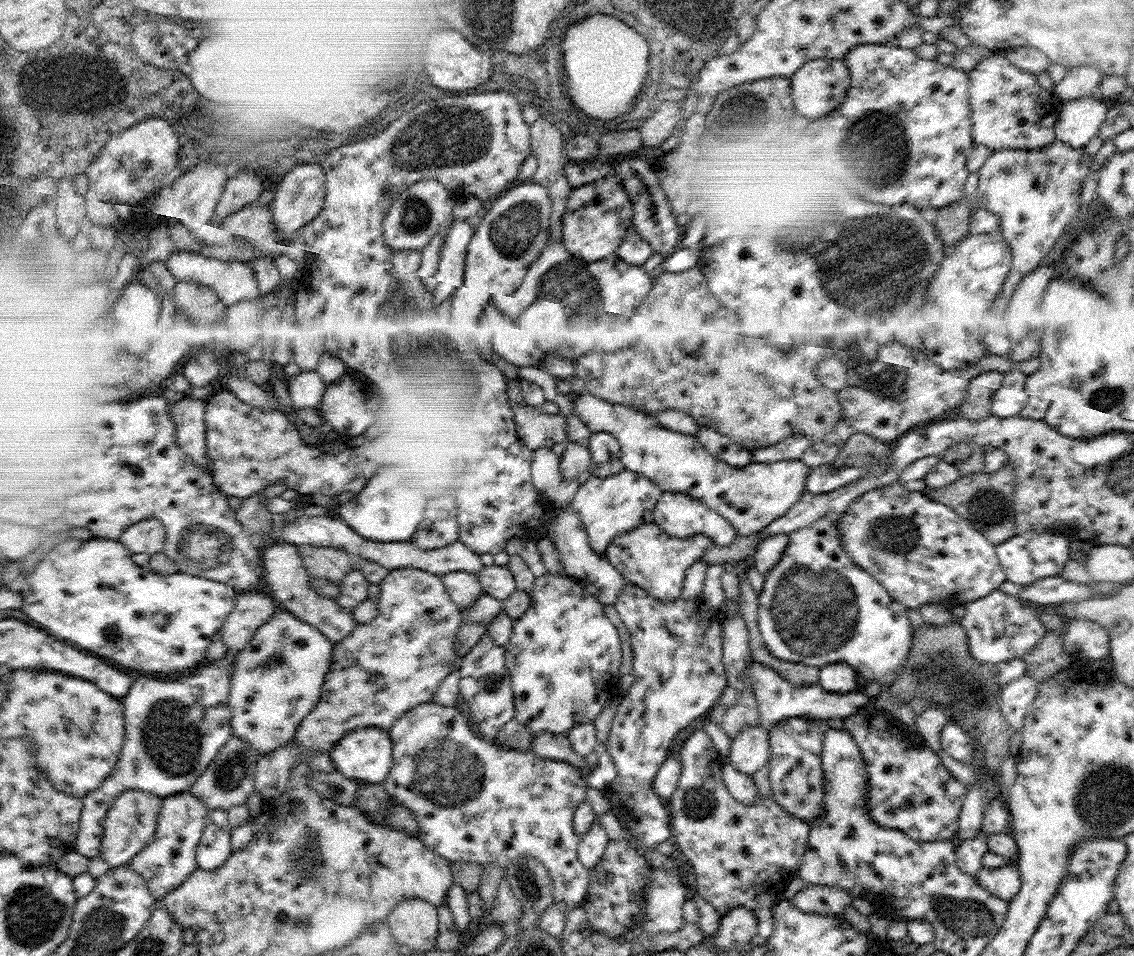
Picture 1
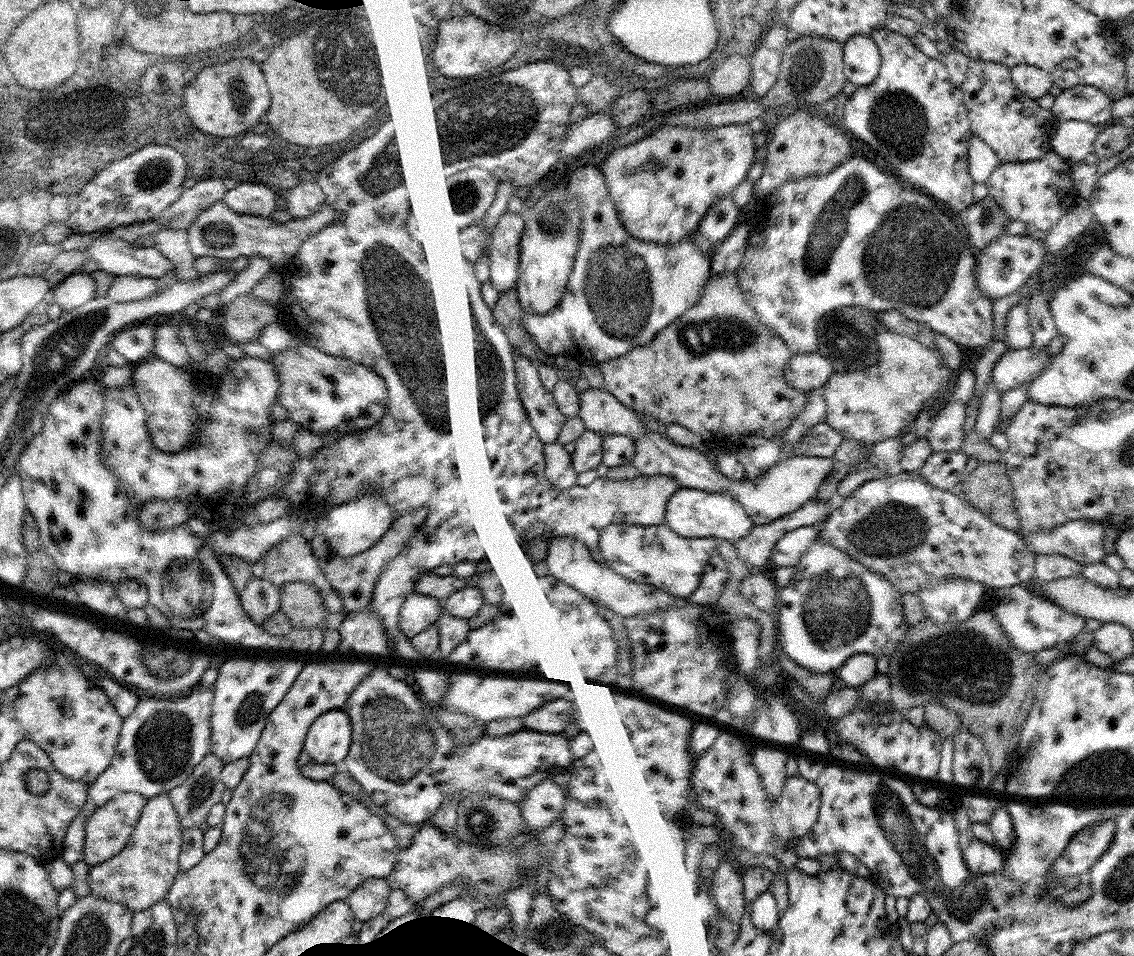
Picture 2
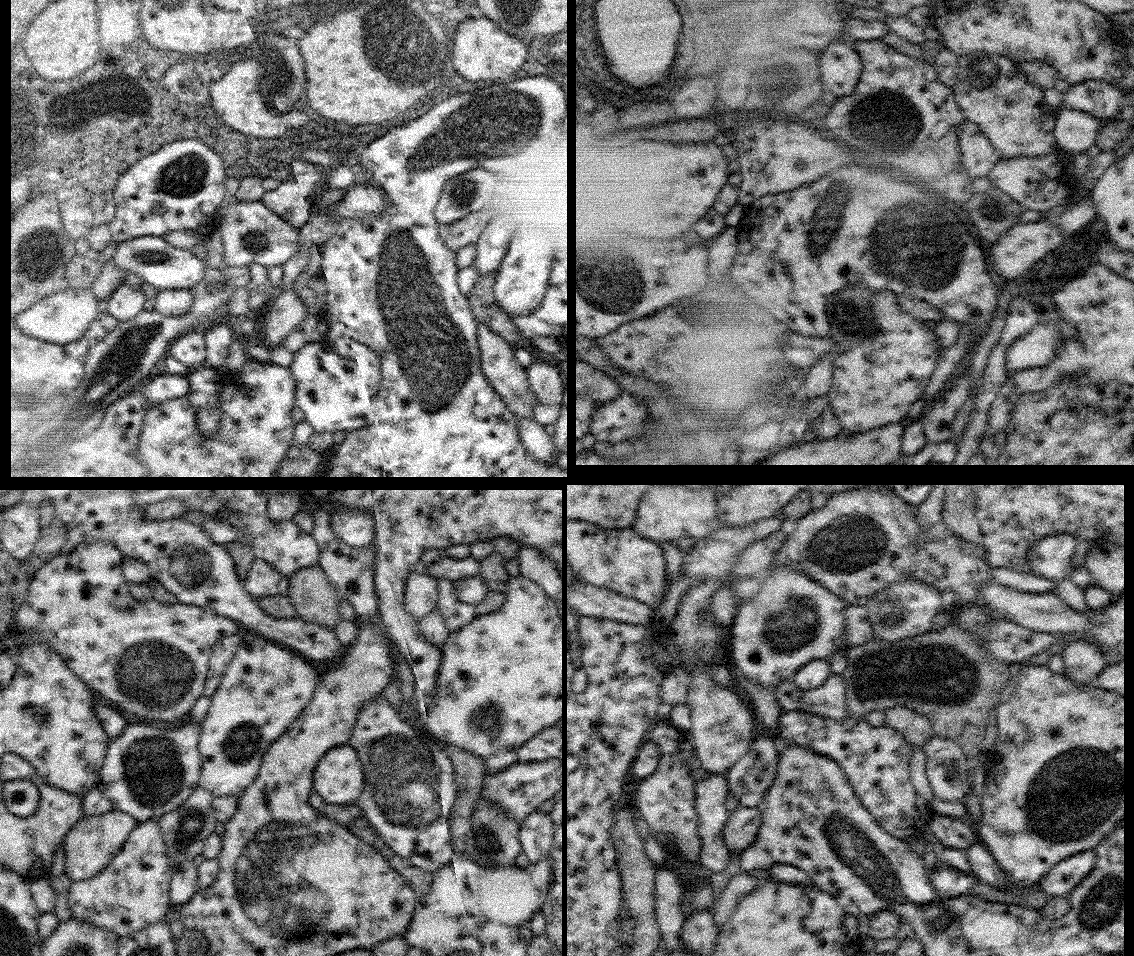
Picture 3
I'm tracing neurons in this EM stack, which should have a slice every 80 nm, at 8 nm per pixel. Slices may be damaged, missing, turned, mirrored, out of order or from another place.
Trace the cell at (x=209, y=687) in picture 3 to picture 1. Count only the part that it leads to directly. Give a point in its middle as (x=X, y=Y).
(x=256, y=607)

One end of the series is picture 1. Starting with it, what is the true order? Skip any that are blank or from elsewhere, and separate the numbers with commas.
1, 2, 3

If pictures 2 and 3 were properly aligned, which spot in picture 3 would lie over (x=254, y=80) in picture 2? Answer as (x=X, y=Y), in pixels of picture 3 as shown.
(x=290, y=58)

